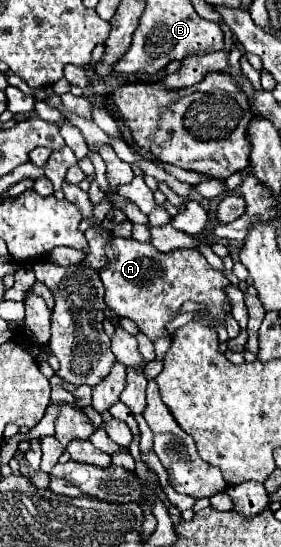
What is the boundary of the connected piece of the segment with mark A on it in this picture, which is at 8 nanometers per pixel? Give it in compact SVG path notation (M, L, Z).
M113 236L107 246L107 268L101 270L101 282L105 286L105 304L117 312L121 318L131 318L137 328L149 338L171 336L167 324L179 314L179 306L187 300L203 302L211 316L195 312L195 320L205 320L215 328L215 320L225 324L225 314L231 312L225 288L229 280L213 270L199 250L177 250L177 252L157 252L151 244L141 244L137 240L125 240Z

